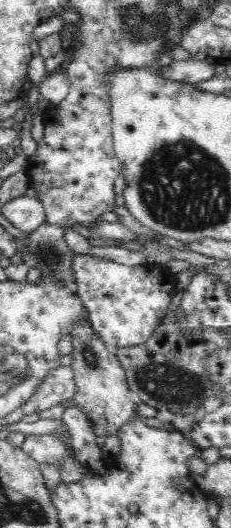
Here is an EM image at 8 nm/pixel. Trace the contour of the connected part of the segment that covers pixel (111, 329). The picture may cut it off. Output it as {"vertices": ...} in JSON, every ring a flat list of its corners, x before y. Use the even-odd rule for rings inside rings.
{"vertices":[[89,254,75,258,74,270,78,292,89,310,93,329,112,350,149,340,162,324,177,293,175,274,157,265,125,266]]}

